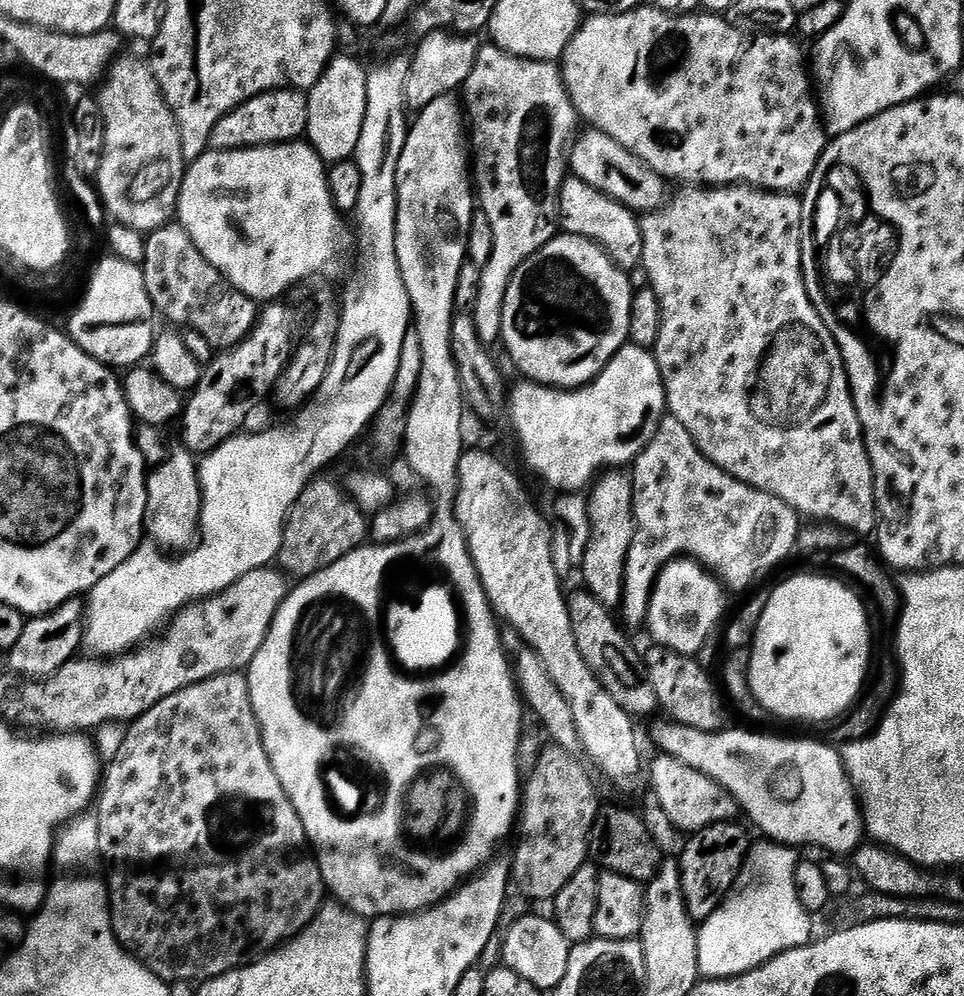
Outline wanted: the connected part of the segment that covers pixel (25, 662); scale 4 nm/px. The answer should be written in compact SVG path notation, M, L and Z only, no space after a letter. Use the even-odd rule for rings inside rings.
M79 599L68 600L53 612L45 616L29 619L22 630L22 638L18 638L18 646L7 653L8 664L24 676L28 682L43 682L48 677L62 670L66 662L70 662L77 655L76 652L84 644L84 629L86 627L86 608Z

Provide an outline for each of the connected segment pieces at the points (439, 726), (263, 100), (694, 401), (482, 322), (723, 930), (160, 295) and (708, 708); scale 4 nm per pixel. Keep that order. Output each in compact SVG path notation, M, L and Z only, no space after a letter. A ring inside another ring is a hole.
M437 511L432 523L424 531L417 532L414 536L407 536L405 540L400 540L396 544L373 543L372 548L361 546L346 554L338 562L326 566L320 572L315 572L313 576L301 579L297 583L300 585L297 588L295 585L282 602L262 650L258 650L254 662L246 670L250 698L254 706L254 714L260 723L264 749L274 766L274 774L278 774L278 782L282 782L282 790L290 798L306 830L309 845L314 849L316 862L320 866L320 877L324 880L325 889L331 895L333 892L336 895L333 897L342 902L348 911L365 918L419 914L439 904L497 855L496 847L511 832L513 835L514 825L518 820L522 772L520 776L516 755L520 752L520 731L524 728L526 708L517 689L513 669L510 664L508 668L508 660L504 657L504 648L500 645L500 632L496 629L494 609L488 602L488 596L485 593L466 594L467 600L470 601L470 618L474 631L464 665L424 684L408 684L408 680L404 680L404 664L396 666L396 660L388 654L386 638L381 633L373 636L370 632L375 604L368 604L368 608L364 608L360 600L352 600L352 590L356 588L362 588L364 594L366 592L377 594L380 576L388 572L389 565L399 559L414 558L414 554L422 554L434 546L447 545L448 535L451 534L452 528L454 532L456 527L456 518L451 511ZM335 644L360 644L360 648L335 648Z
M277 88L275 92L263 92L250 98L242 106L230 110L208 139L209 149L213 152L236 152L240 148L264 148L268 144L291 144L299 141L308 131L308 98L303 91L294 88Z
M733 184L731 186L684 186L679 190L681 192L678 193L677 196L669 195L667 199L665 199L662 208L655 208L653 212L643 213L638 220L642 234L642 265L646 270L649 285L654 290L654 294L658 300L658 306L660 307L660 329L658 330L654 355L656 365L660 371L660 377L664 383L667 411L678 423L682 426L686 426L686 430L692 435L694 442L700 448L700 453L702 453L707 460L717 464L720 469L726 474L730 474L736 480L746 482L751 488L757 488L766 494L770 494L774 498L778 498L782 502L786 502L786 506L793 508L801 517L807 518L807 516L813 516L814 519L824 520L820 522L827 522L829 525L835 526L840 530L849 528L852 532L875 533L878 523L876 519L876 479L872 476L872 463L870 462L868 451L864 445L864 428L860 424L856 407L852 401L852 390L848 386L848 371L844 368L844 359L840 353L840 347L836 345L835 338L822 322L818 310L814 310L814 306L810 302L808 287L804 281L804 239L802 238L801 197L786 192L766 192L762 188L750 188L742 184Z
M491 42L485 44L485 48L483 45L477 51L474 70L470 70L470 78L466 78L464 83L462 108L470 129L470 168L474 173L478 208L490 222L490 230L494 234L492 253L480 270L478 298L474 309L480 341L485 346L492 346L492 343L500 340L502 310L510 278L514 278L518 266L522 266L526 258L549 244L552 237L557 235L560 187L564 185L570 168L568 154L578 132L578 117L564 85L564 77L555 63L547 60L523 60L520 56L504 52Z
M775 842L763 843L753 843L749 847L746 861L746 880L748 876L749 884L744 889L741 887L735 894L729 895L716 912L710 914L710 918L699 925L696 941L701 977L709 980L726 980L730 976L741 976L750 970L761 968L775 956L781 956L792 948L803 948L813 939L813 917L805 912L802 902L798 902L794 886L794 870L798 863L797 849Z
M173 222L147 233L144 245L146 254L142 267L146 294L150 294L150 302L161 317L165 316L170 323L177 324L177 326L172 325L177 329L189 328L202 334L202 338L206 338L206 342L210 342L214 350L237 348L250 335L252 327L256 325L257 301L251 300L246 293L238 290L203 256L198 246L194 246L188 231L181 224Z
M652 646L652 649L648 653L645 651L642 656L657 705L661 709L665 708L675 723L685 724L703 732L719 732L725 727L724 712L720 709L721 693L718 688L716 693L707 670L698 661L699 659L683 656L674 650L659 646Z

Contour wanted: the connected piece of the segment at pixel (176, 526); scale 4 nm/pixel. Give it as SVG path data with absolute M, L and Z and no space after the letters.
M183 446L173 447L166 462L155 465L147 473L148 493L146 494L146 532L161 549L173 548L173 553L183 554L197 543L200 535L200 511L202 490L198 460Z

